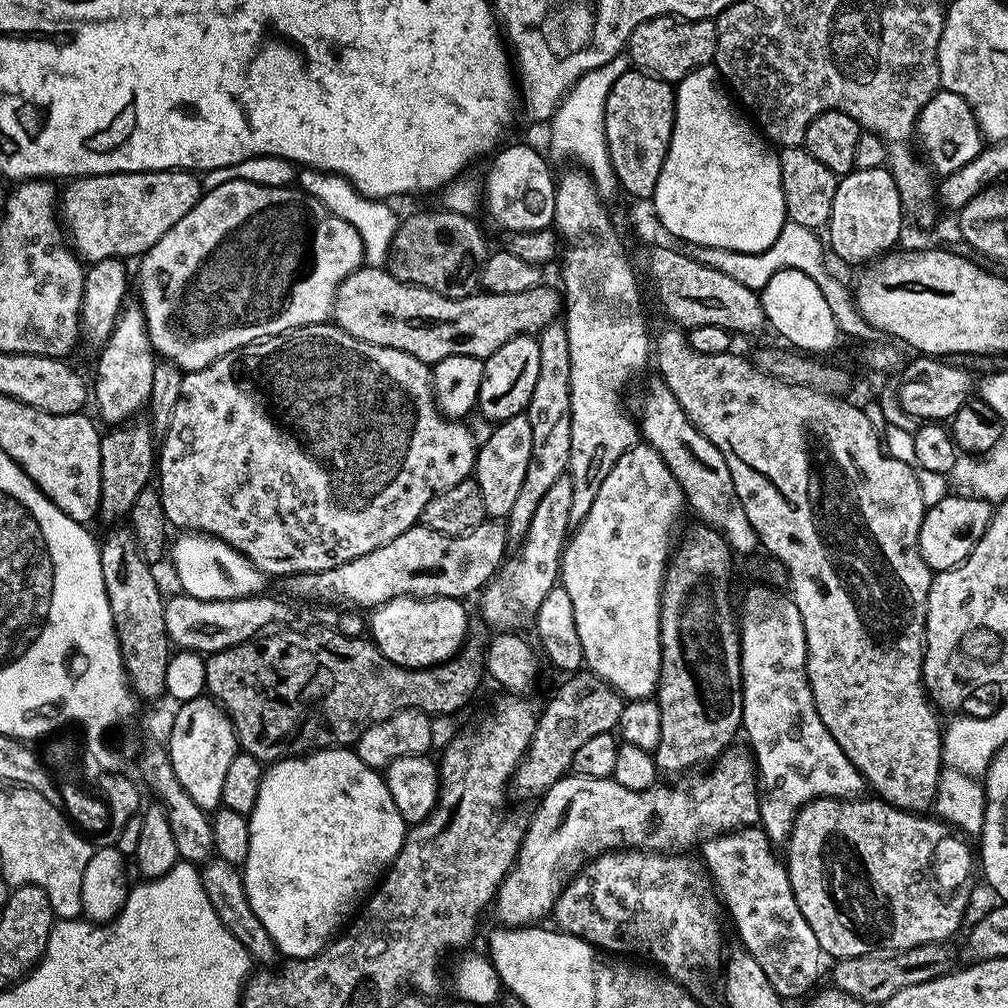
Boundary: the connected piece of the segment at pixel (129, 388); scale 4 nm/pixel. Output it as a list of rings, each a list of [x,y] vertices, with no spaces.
[[[139,306],[125,307],[116,318],[116,328],[112,332],[112,337],[105,342],[103,348],[99,349],[100,361],[96,364],[96,384],[94,380],[94,404],[100,411],[99,419],[105,420],[105,425],[119,426],[131,421],[137,415],[140,407],[142,409],[149,403],[151,398],[151,387],[153,385],[153,375],[158,361],[157,353],[152,350],[152,343],[148,337],[148,324],[144,320],[144,309]]]

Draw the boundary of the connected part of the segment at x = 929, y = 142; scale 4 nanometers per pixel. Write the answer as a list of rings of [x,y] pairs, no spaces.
[[[943,90],[935,92],[930,102],[922,106],[920,116],[916,120],[914,140],[929,169],[940,178],[966,166],[966,162],[974,159],[986,144],[966,98]]]

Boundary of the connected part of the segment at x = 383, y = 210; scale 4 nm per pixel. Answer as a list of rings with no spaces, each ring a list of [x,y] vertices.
[[[304,168],[301,173],[298,181],[300,191],[318,198],[318,202],[322,202],[326,210],[338,214],[338,218],[350,222],[350,226],[358,230],[358,238],[362,238],[364,264],[370,268],[385,267],[398,223],[398,216],[392,213],[391,203],[372,200],[369,196],[362,195],[345,176],[335,176],[332,172],[319,172],[317,168]]]

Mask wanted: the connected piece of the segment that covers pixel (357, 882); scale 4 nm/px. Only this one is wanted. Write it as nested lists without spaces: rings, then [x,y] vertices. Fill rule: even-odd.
[[[344,746],[321,748],[315,752],[297,754],[291,758],[275,761],[265,771],[262,786],[258,786],[258,802],[254,802],[254,810],[248,817],[248,825],[250,826],[250,854],[242,860],[246,894],[250,898],[250,906],[254,914],[258,914],[258,922],[262,922],[262,926],[266,926],[266,934],[274,938],[277,953],[281,957],[293,960],[318,954],[357,915],[358,909],[379,885],[382,877],[391,868],[394,858],[402,850],[406,831],[402,814],[398,814],[398,806],[394,806],[394,798],[390,798],[390,790],[386,786],[383,775],[377,769],[366,766],[366,762],[356,757],[355,751]]]

